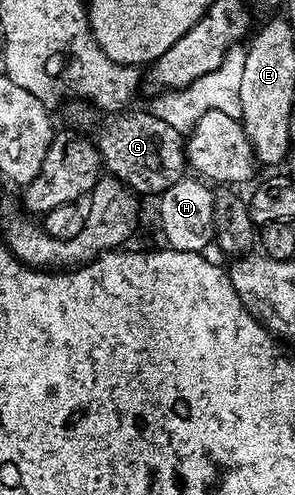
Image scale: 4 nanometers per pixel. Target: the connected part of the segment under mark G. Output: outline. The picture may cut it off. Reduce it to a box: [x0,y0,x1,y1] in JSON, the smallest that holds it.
[94,111,186,195]

